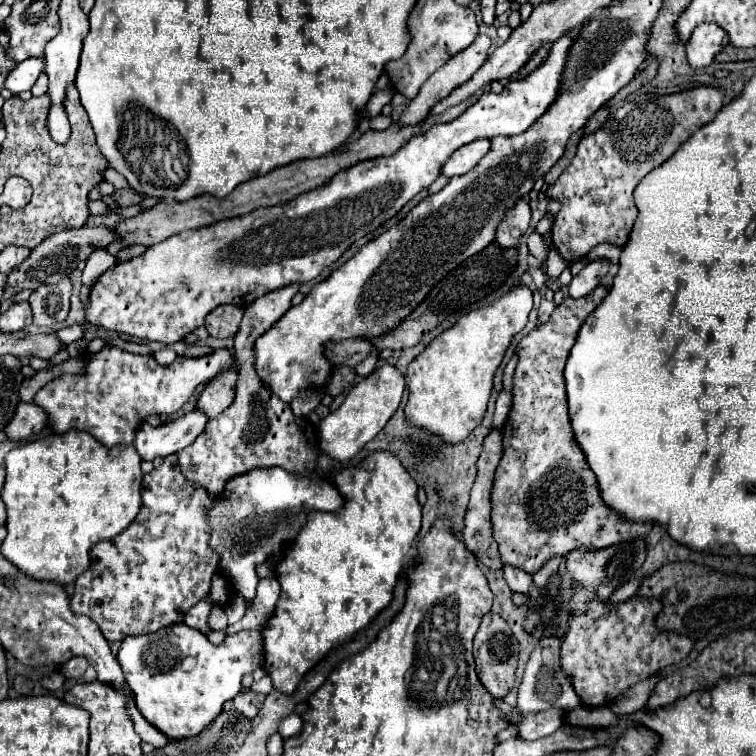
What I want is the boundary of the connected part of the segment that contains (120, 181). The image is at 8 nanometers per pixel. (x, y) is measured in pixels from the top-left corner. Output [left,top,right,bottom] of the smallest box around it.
[104,168,128,188]

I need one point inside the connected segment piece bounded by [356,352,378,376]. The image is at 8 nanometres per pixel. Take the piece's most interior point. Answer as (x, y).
(369, 364)

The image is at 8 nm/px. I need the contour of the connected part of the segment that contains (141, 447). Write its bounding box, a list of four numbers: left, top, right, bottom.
[134,410,208,462]

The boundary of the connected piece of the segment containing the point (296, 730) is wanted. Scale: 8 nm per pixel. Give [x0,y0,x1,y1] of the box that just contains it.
[278,714,302,738]

